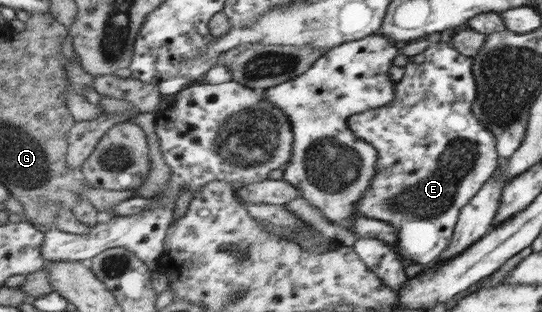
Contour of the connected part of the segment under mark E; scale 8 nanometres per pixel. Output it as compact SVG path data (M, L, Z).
M440 41L432 44L426 51L409 58L404 67L404 75L398 85L396 85L397 97L392 104L364 111L364 113L356 113L356 115L348 117L348 126L352 129L352 132L358 138L372 144L376 148L376 152L378 152L376 175L372 177L367 194L358 201L356 215L379 219L396 227L396 234L398 234L396 246L400 246L400 252L404 254L404 258L408 258L410 263L430 264L439 259L439 256L447 250L448 245L452 241L452 235L455 233L454 229L459 221L459 216L462 214L463 207L479 193L480 189L483 189L484 182L490 181L495 171L499 169L501 159L499 157L498 140L492 134L492 131L488 130L488 127L484 126L480 119L474 116L474 112L471 110L478 94L477 80L474 79L474 74L472 73L473 63L474 58L472 56L465 56L451 45L449 41Z

